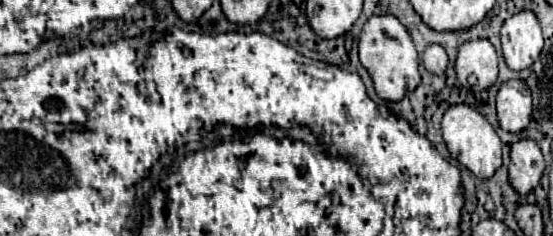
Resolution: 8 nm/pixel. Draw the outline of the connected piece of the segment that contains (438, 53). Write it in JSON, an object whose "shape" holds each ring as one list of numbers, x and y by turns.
{"shape":[[430,45,422,55,422,63,430,73,444,75,446,65,448,65,448,55,440,45]]}

